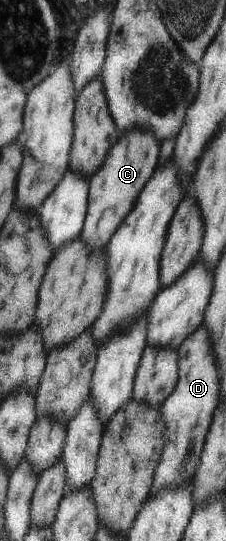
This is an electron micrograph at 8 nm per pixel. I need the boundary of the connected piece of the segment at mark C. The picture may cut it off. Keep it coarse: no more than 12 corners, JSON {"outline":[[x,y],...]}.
{"outline":[[123,136],[90,178],[81,241],[99,252],[134,209],[161,154]]}

